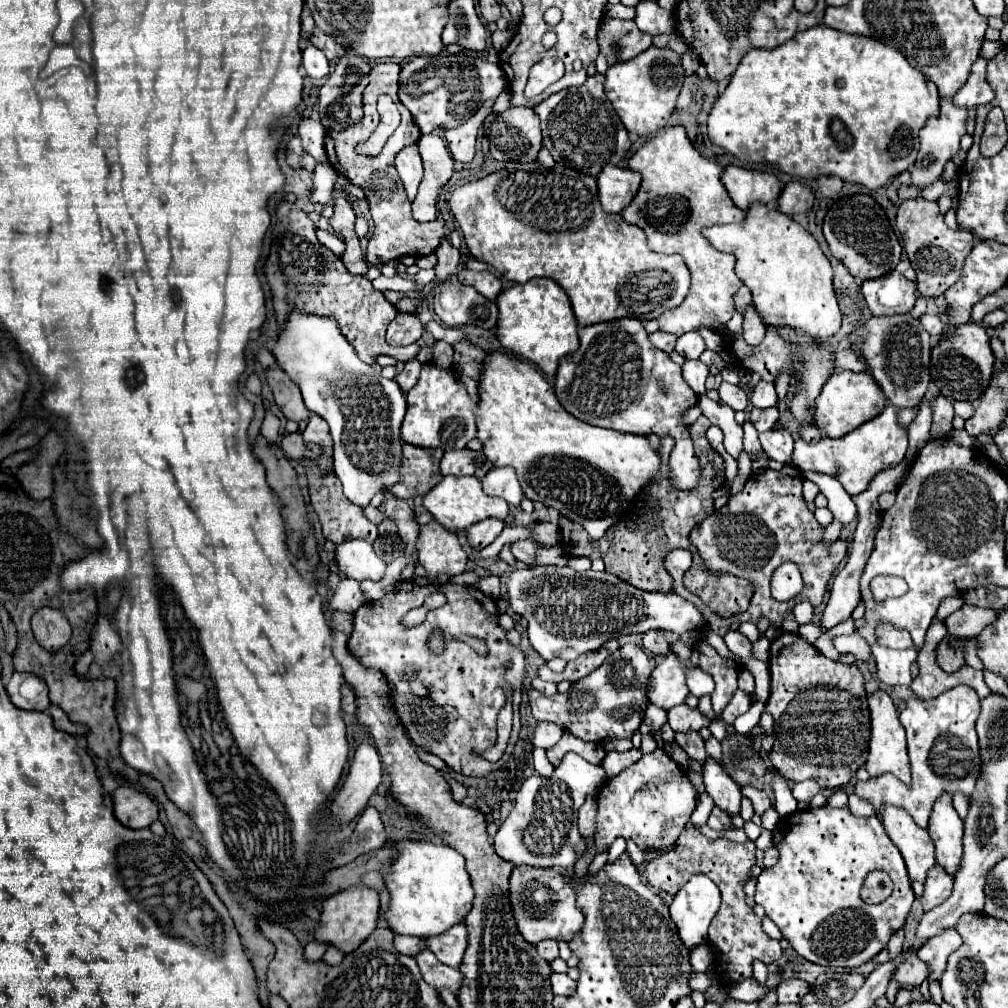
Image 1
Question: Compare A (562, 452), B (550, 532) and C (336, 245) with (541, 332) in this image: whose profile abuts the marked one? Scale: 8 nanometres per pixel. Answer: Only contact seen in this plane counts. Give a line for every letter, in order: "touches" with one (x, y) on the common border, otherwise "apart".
A: touches (527, 361)
B: apart
C: apart

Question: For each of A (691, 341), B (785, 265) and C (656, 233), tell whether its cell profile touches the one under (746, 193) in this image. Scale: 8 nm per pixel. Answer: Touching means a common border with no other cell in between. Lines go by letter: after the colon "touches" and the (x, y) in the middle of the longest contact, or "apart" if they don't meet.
A: apart
B: touches (759, 203)
C: touches (721, 179)

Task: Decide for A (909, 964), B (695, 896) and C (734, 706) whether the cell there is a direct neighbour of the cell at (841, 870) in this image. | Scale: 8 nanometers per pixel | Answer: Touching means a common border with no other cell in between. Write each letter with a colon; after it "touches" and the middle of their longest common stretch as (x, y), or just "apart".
A: apart
B: apart
C: apart

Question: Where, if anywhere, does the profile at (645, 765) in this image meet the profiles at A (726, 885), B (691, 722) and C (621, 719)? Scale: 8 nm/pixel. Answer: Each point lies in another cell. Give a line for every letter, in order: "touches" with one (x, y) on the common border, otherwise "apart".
A: touches (674, 844)
B: apart
C: apart

